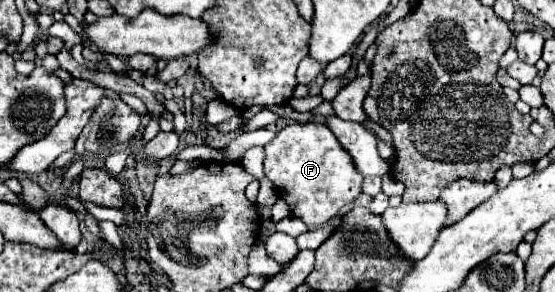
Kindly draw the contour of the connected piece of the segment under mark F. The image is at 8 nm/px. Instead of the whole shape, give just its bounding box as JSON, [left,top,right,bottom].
[265,122,363,226]

